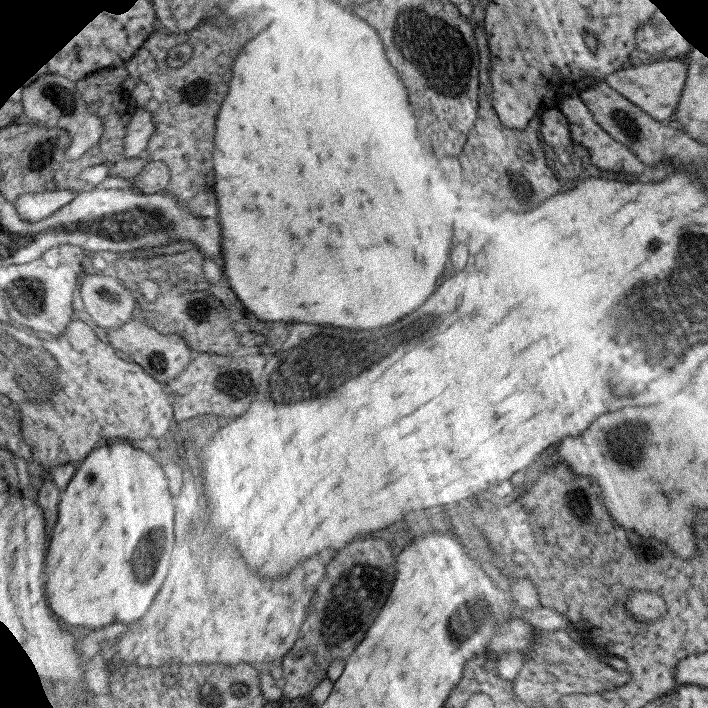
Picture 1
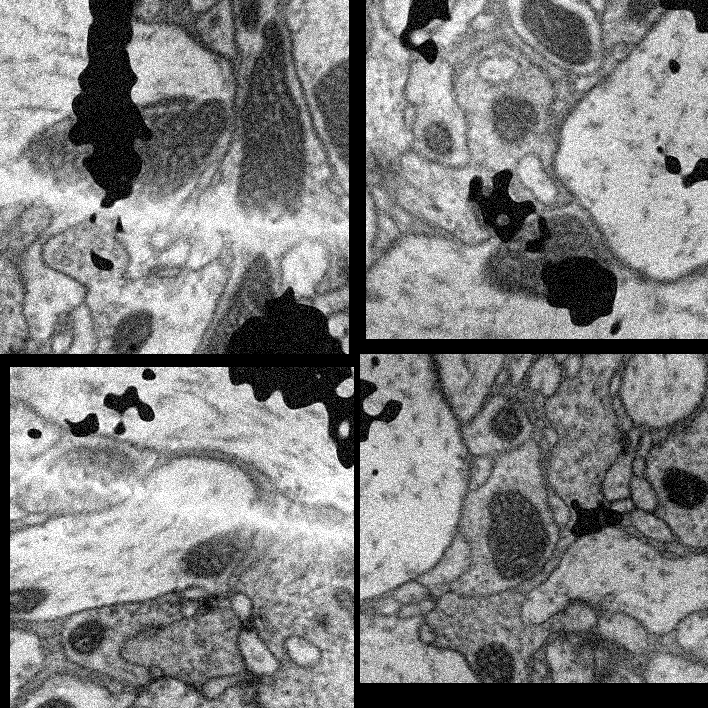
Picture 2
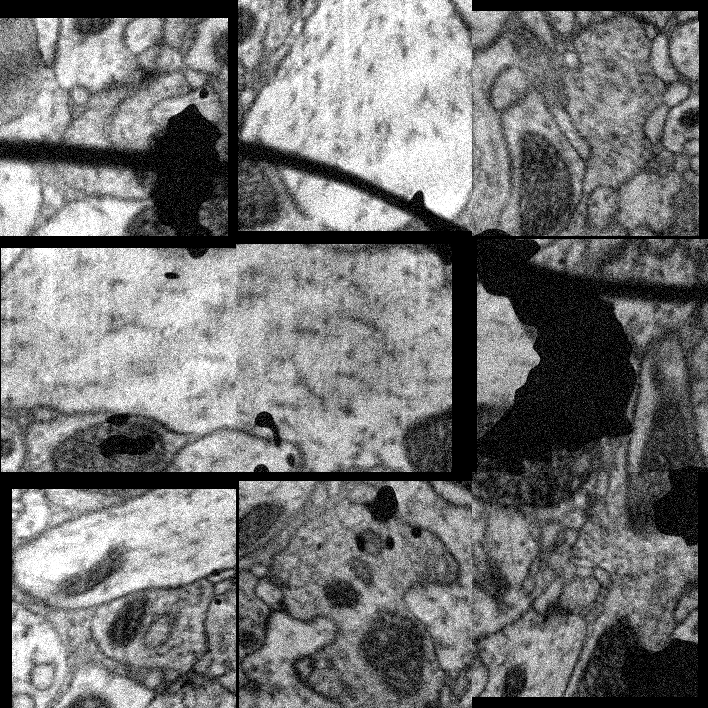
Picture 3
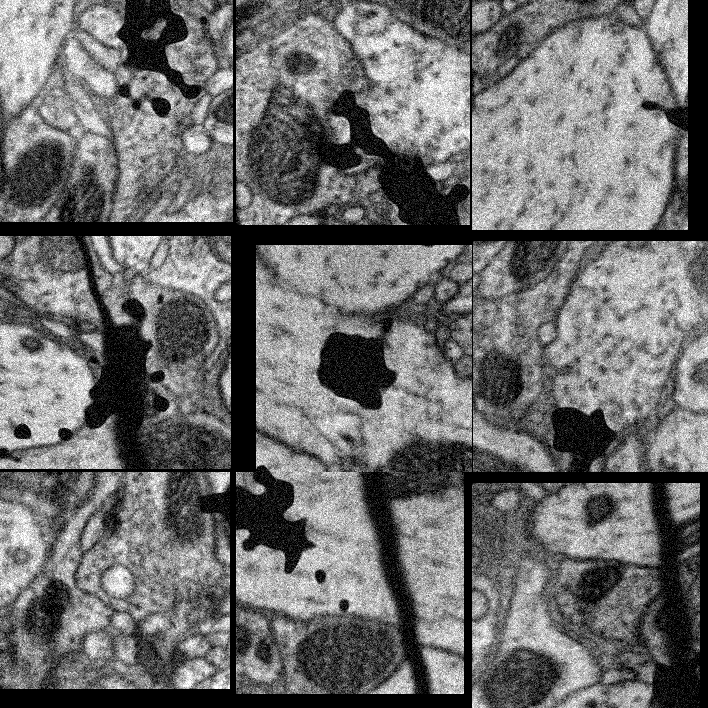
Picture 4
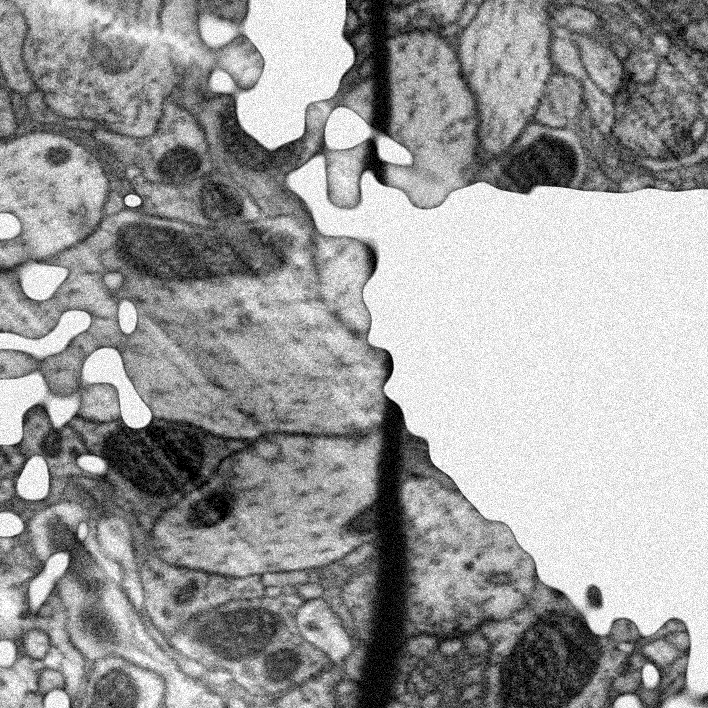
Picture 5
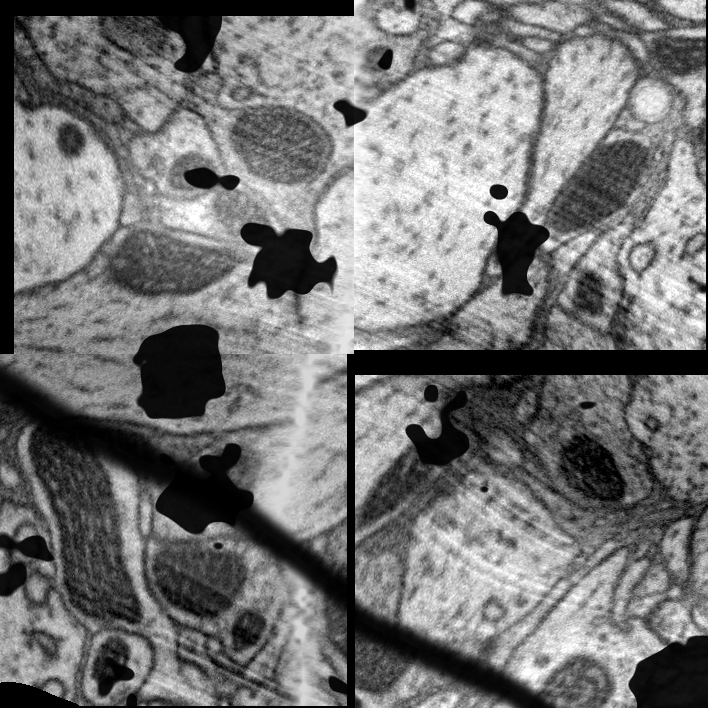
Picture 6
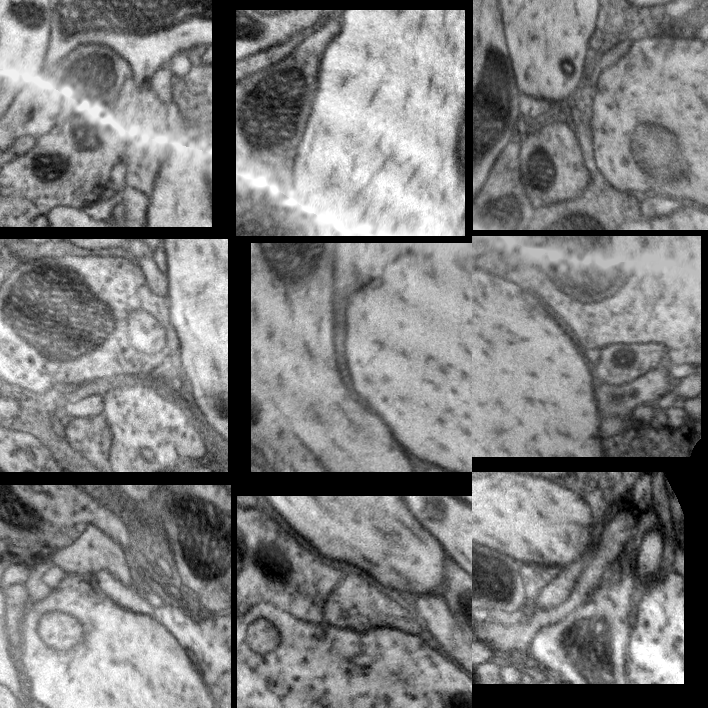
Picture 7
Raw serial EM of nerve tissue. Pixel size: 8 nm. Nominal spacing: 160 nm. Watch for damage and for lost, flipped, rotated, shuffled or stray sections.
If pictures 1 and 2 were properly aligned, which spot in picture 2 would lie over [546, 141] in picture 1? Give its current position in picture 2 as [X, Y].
[547, 644]

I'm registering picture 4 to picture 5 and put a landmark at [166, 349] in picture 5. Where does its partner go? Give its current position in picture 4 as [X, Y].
[366, 545]

